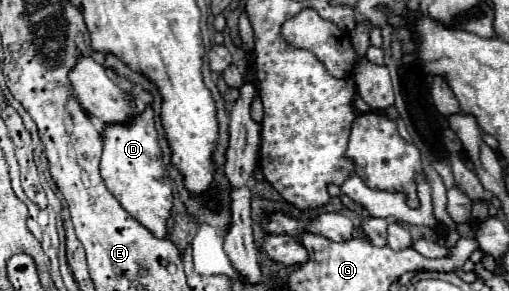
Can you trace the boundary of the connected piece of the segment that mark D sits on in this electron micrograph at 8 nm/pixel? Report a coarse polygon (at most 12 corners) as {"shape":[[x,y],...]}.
{"shape":[[152,106],[106,124],[100,174],[154,236],[166,236],[172,180]]}

